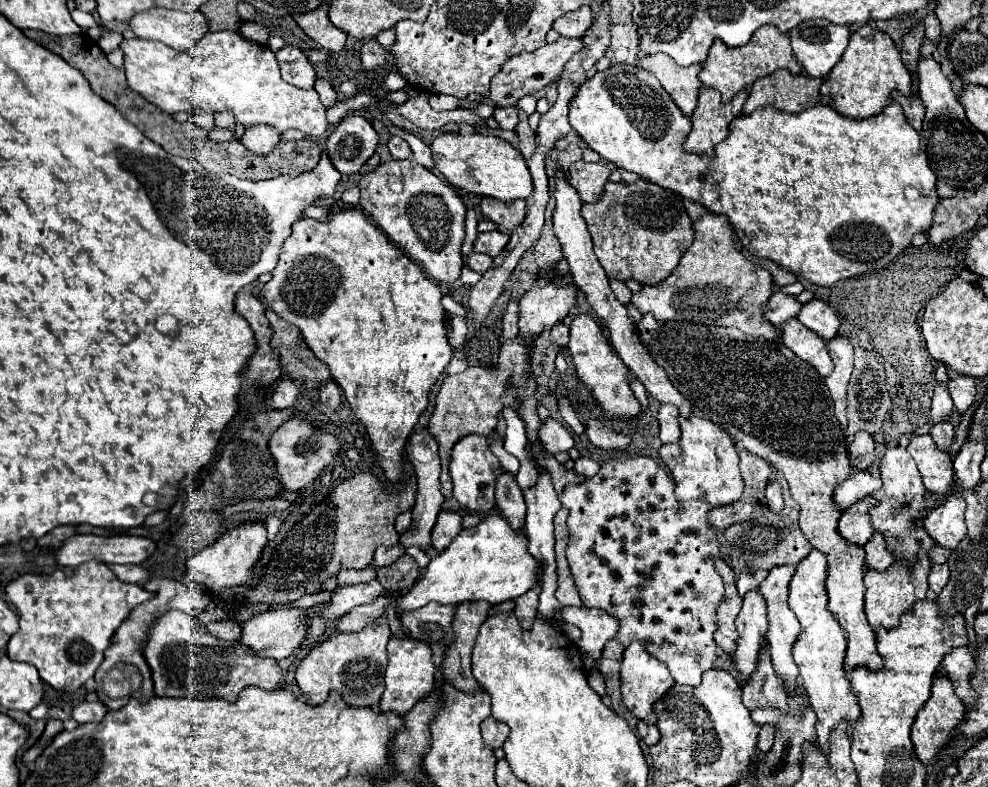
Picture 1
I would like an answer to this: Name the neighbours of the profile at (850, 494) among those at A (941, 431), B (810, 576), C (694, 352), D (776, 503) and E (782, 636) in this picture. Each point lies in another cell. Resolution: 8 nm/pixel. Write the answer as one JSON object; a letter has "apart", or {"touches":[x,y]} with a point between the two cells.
{"A":"apart","B":"apart","C":{"touches":[834,489]},"D":"apart","E":"apart"}

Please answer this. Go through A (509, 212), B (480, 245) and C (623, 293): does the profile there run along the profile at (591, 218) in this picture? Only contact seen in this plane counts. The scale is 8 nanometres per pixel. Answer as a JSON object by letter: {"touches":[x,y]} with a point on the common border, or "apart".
{"A":"apart","B":"apart","C":{"touches":[617,279]}}

